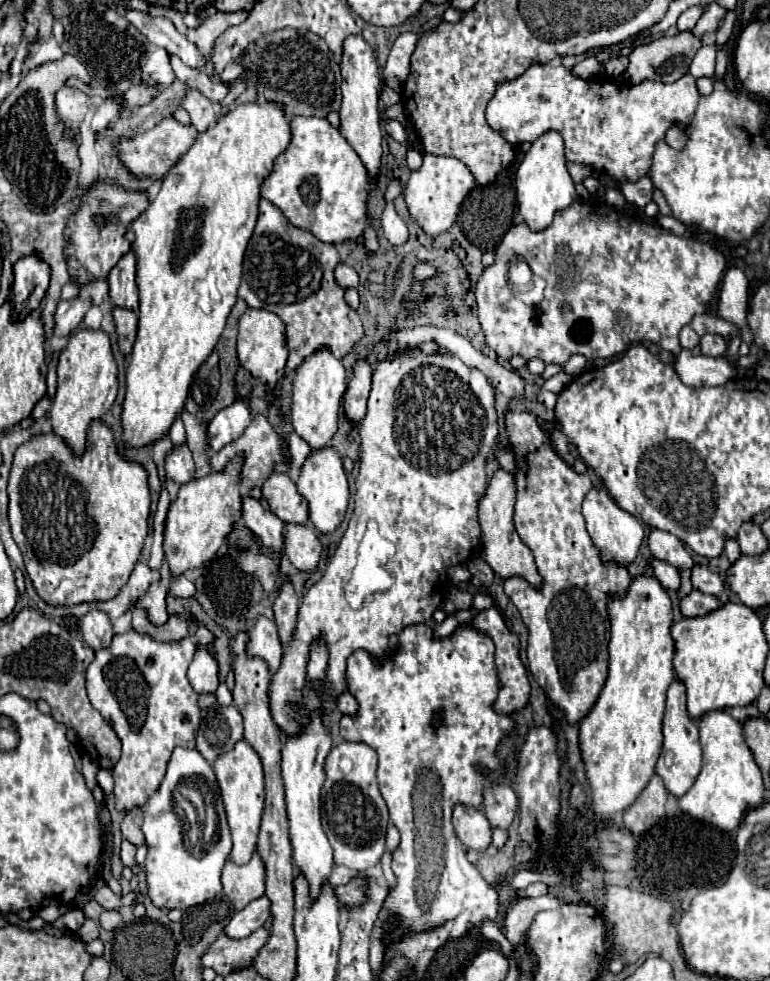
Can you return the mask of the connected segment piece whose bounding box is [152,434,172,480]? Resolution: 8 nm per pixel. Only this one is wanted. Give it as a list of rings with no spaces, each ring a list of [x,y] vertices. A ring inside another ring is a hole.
[[[166,434],[166,436],[162,436],[162,438],[158,438],[154,444],[152,444],[152,456],[154,456],[154,462],[158,464],[158,472],[160,472],[160,478],[164,480],[166,476],[164,476],[164,458],[166,458],[166,454],[172,450],[172,440],[170,440],[170,436]]]

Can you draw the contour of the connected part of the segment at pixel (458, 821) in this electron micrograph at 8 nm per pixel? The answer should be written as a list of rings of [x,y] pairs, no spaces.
[[[466,804],[454,806],[452,824],[456,836],[470,850],[486,850],[490,846],[490,822],[482,814],[482,810]]]

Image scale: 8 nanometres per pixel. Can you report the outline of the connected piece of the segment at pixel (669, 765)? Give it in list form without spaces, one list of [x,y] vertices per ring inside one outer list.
[[[674,680],[670,684],[670,688],[668,688],[668,700],[666,700],[666,710],[664,710],[664,720],[662,720],[662,732],[664,732],[664,748],[662,748],[660,760],[656,764],[656,774],[662,776],[670,796],[682,798],[692,788],[692,782],[700,774],[702,748],[700,748],[700,742],[698,742],[698,724],[688,718],[684,686],[678,680]]]

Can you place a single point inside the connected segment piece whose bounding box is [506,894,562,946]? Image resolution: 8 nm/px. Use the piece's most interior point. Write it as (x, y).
(522, 914)

